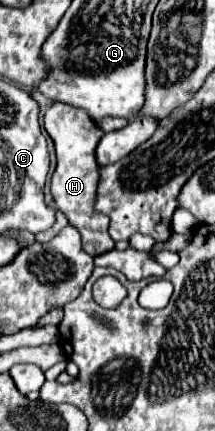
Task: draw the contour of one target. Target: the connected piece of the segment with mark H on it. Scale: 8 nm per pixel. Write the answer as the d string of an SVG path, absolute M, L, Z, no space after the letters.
M55 102L47 112L43 126L55 142L57 168L51 180L51 194L57 208L67 216L69 224L77 226L83 238L83 250L91 256L109 252L115 248L115 240L109 236L109 218L95 210L97 186L99 186L99 164L95 158L95 148L103 136L103 130L89 118L81 108Z

